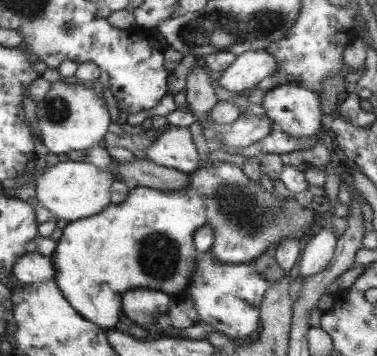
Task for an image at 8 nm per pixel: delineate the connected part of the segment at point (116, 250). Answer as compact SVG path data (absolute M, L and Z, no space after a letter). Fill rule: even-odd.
M214 161L208 164L208 166L196 168L194 172L188 174L188 186L182 188L182 190L162 191L146 186L129 188L128 196L126 196L122 202L117 204L109 203L96 215L68 222L64 229L62 229L62 235L60 235L57 246L49 256L52 267L54 267L53 282L60 292L62 292L62 296L64 296L66 302L72 306L72 309L76 310L76 313L80 314L86 321L93 323L103 330L110 327L114 328L117 322L116 312L119 310L121 310L134 324L144 326L146 323L154 323L160 316L163 317L166 315L173 298L181 297L184 290L186 290L186 286L190 283L190 276L194 274L194 268L196 268L197 252L193 245L193 232L196 231L198 227L206 225L206 227L209 227L212 231L213 242L209 250L210 254L212 254L212 258L218 260L218 262L228 264L251 263L260 253L264 253L268 245L280 243L283 239L298 241L300 237L306 235L310 230L310 223L314 221L315 215L315 212L309 206L300 202L300 197L293 196L292 198L286 198L286 196L276 194L275 191L271 193L266 192L259 183L256 184L256 182L252 182L252 180L248 179L248 176L244 175L244 172L236 165L228 162Z

